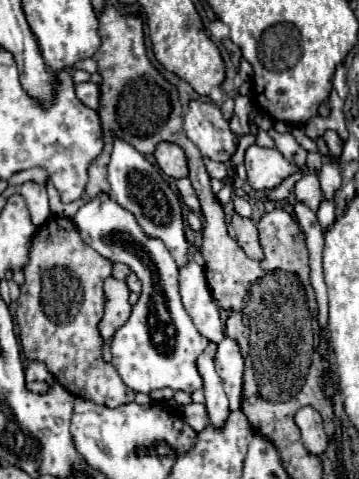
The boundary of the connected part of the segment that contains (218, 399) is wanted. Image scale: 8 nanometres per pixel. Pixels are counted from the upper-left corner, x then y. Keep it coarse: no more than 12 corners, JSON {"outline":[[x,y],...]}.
{"outline":[[216,344],[198,356],[206,410],[212,426],[224,426],[230,408],[214,368]]}

